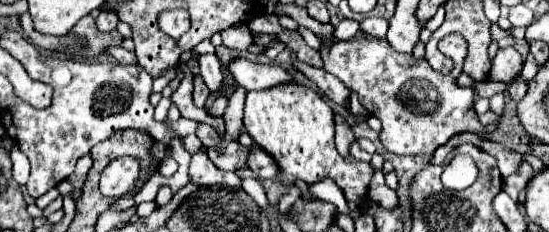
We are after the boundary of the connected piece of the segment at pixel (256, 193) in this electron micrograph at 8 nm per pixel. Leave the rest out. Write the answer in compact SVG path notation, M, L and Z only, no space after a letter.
M242 178L242 190L248 192L260 208L268 206L268 198L264 194L264 188L262 188L262 184L256 178Z

